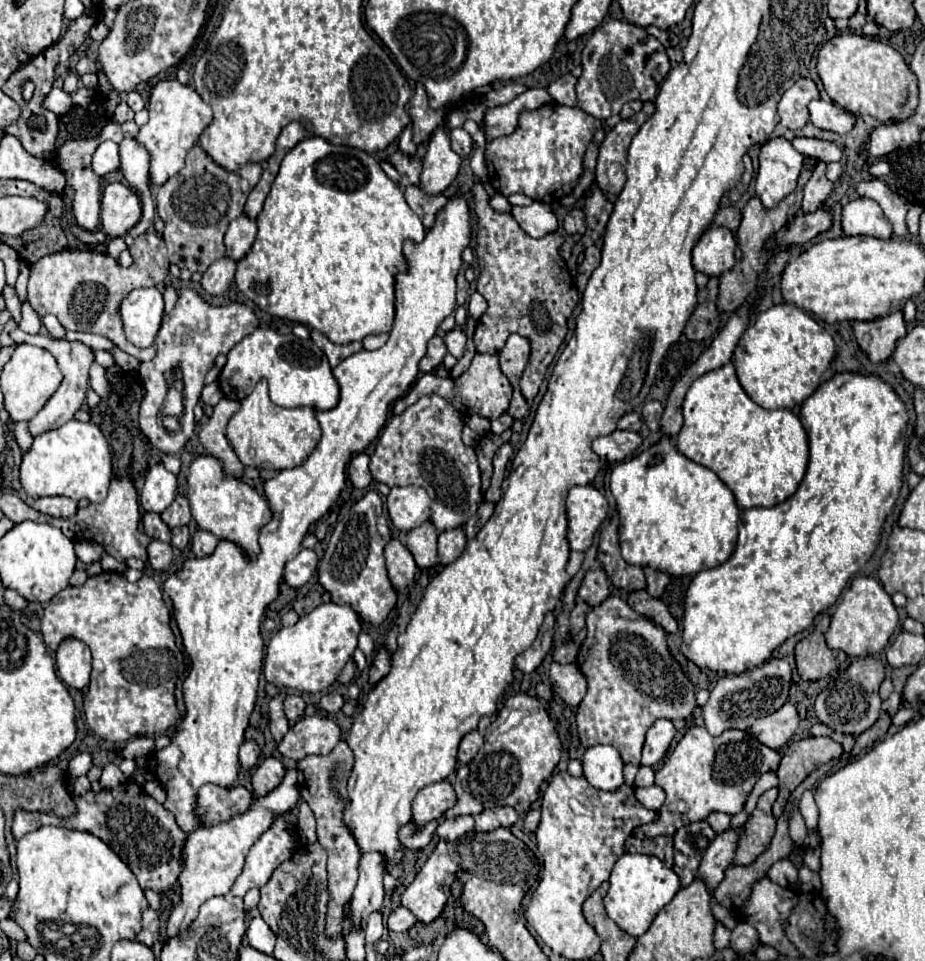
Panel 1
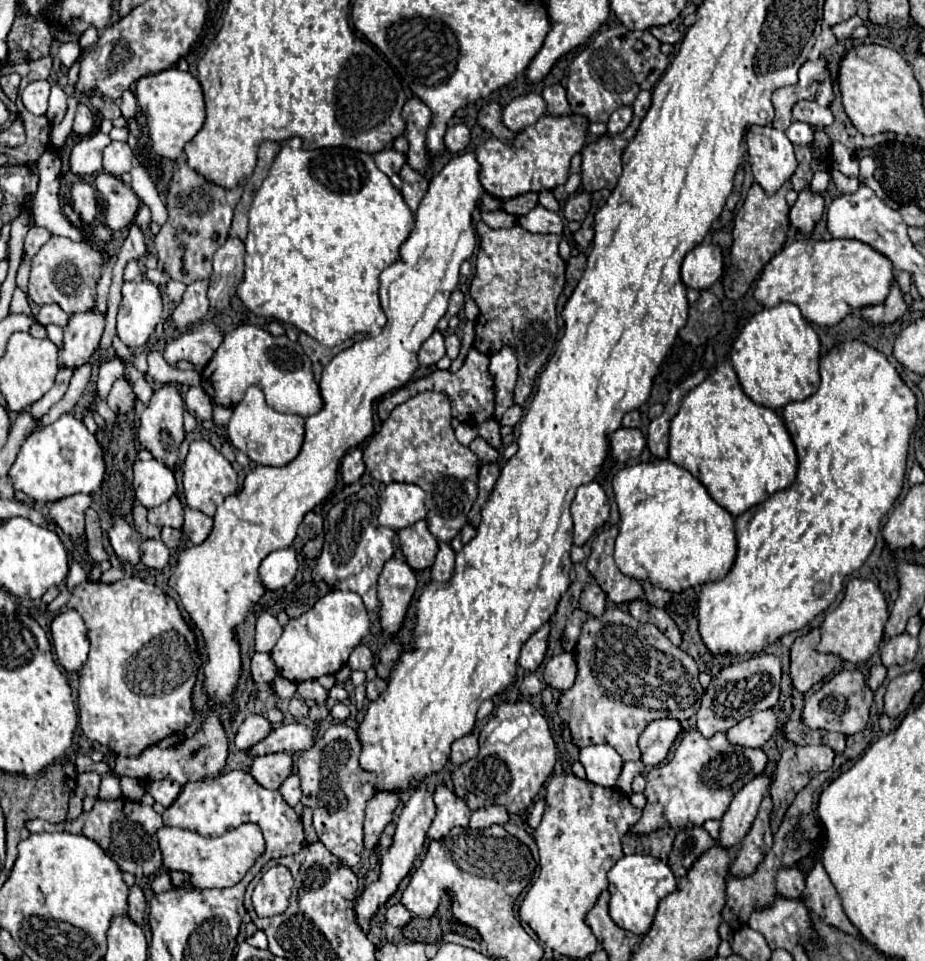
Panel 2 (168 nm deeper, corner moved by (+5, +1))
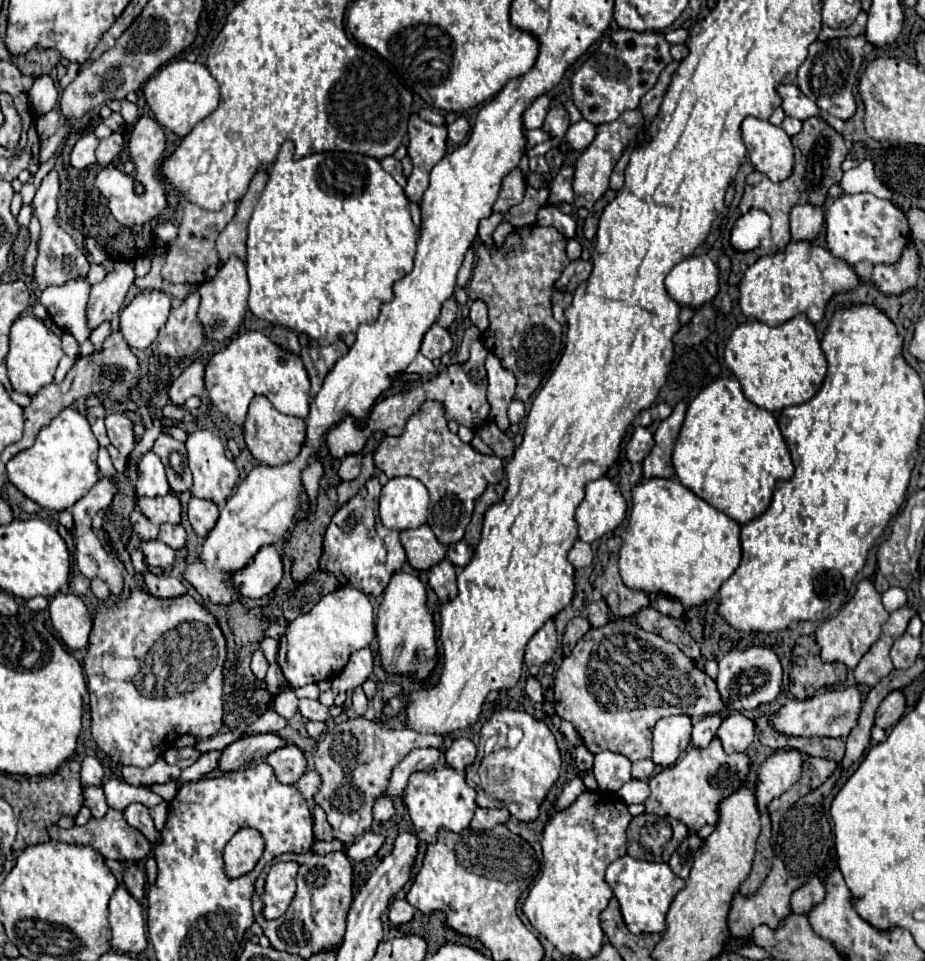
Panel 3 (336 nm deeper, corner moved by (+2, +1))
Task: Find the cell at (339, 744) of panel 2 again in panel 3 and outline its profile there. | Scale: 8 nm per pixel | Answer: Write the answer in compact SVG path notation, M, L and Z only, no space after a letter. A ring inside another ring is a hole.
M357 717L333 727L327 731L323 741L315 749L315 771L321 775L321 789L315 795L315 803L321 805L327 813L335 837L349 845L373 821L373 803L385 793L393 767L417 747L439 747L445 749L449 743L447 737L419 733L415 729L385 729L383 725Z

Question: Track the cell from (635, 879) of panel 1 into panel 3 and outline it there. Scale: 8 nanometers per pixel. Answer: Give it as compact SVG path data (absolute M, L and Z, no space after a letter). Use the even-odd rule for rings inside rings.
M623 855L615 859L605 873L605 881L611 887L613 895L619 901L623 919L631 933L663 933L667 929L665 915L675 899L675 895L685 887L685 881L677 877L667 863L649 863L649 861L637 861L629 855Z

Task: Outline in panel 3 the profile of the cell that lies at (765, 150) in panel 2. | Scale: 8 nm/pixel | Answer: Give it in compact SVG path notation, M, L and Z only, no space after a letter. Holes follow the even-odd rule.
M745 117L741 131L749 159L757 171L765 173L775 183L791 175L793 147L789 135L781 127L757 117Z

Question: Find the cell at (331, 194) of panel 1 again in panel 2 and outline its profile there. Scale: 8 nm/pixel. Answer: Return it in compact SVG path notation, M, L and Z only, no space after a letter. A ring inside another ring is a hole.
M292 137L286 139L282 143L280 153L276 155L268 177L264 179L262 187L256 191L256 197L252 201L250 207L250 231L248 237L244 241L246 245L246 269L244 269L244 277L236 289L236 295L242 299L242 303L256 315L262 317L272 317L272 319L280 319L292 327L298 327L300 331L308 333L310 337L314 337L318 343L326 345L326 347L334 347L344 343L346 339L354 337L356 333L368 333L368 335L376 335L380 333L380 329L384 329L384 321L386 315L380 309L380 299L376 289L380 287L380 273L392 265L398 259L398 249L400 245L406 241L408 233L412 231L414 225L414 215L408 209L408 205L404 203L400 191L390 183L390 179L374 165L374 159L370 153L362 153L362 151L354 151L354 149L344 149L344 147L330 147L330 149L314 149L308 151L302 147L302 139L300 137Z

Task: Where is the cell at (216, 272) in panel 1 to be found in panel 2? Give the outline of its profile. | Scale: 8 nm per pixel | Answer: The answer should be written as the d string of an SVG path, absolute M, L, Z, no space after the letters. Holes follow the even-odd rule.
M194 281L188 285L182 297L182 303L172 313L176 329L184 331L190 325L204 319L204 315L208 313L208 305L210 305L206 293L208 293L208 281Z

